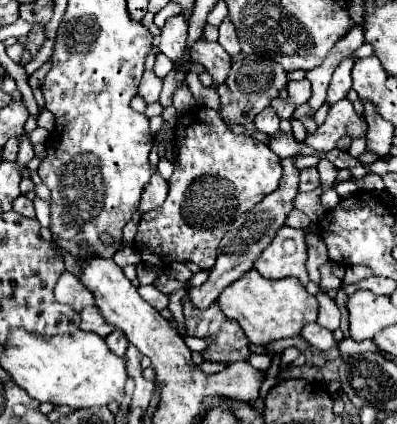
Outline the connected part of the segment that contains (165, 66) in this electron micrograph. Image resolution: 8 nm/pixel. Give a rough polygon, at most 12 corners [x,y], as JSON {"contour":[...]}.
{"contour":[[163,53],[157,55],[153,67],[159,79],[163,79],[171,69],[173,61],[169,61]]}

